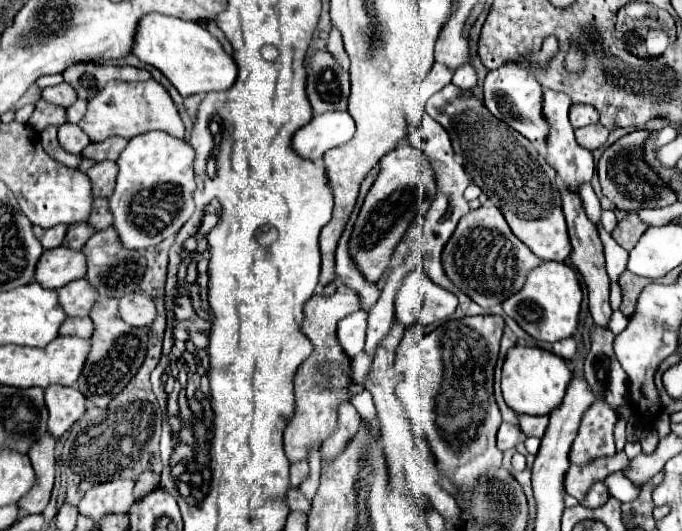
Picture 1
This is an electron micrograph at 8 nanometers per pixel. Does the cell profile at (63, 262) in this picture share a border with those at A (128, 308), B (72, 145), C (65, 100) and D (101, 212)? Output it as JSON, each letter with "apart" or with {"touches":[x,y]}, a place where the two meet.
{"A":"apart","B":"apart","C":"apart","D":"apart"}

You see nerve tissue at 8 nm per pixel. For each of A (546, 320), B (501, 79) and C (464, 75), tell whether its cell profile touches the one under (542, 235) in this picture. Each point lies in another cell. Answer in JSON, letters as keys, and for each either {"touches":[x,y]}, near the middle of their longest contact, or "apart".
{"A":{"touches":[554,260]},"B":{"touches":[509,125]},"C":{"touches":[457,86]}}

